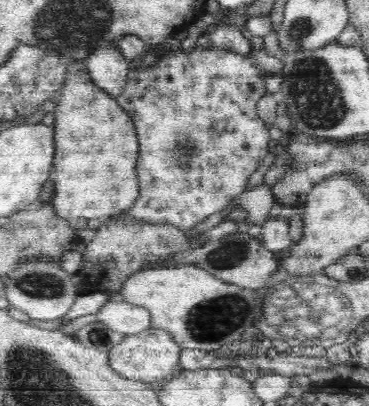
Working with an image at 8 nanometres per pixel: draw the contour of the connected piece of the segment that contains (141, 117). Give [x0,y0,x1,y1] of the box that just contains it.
[116,45,271,231]

